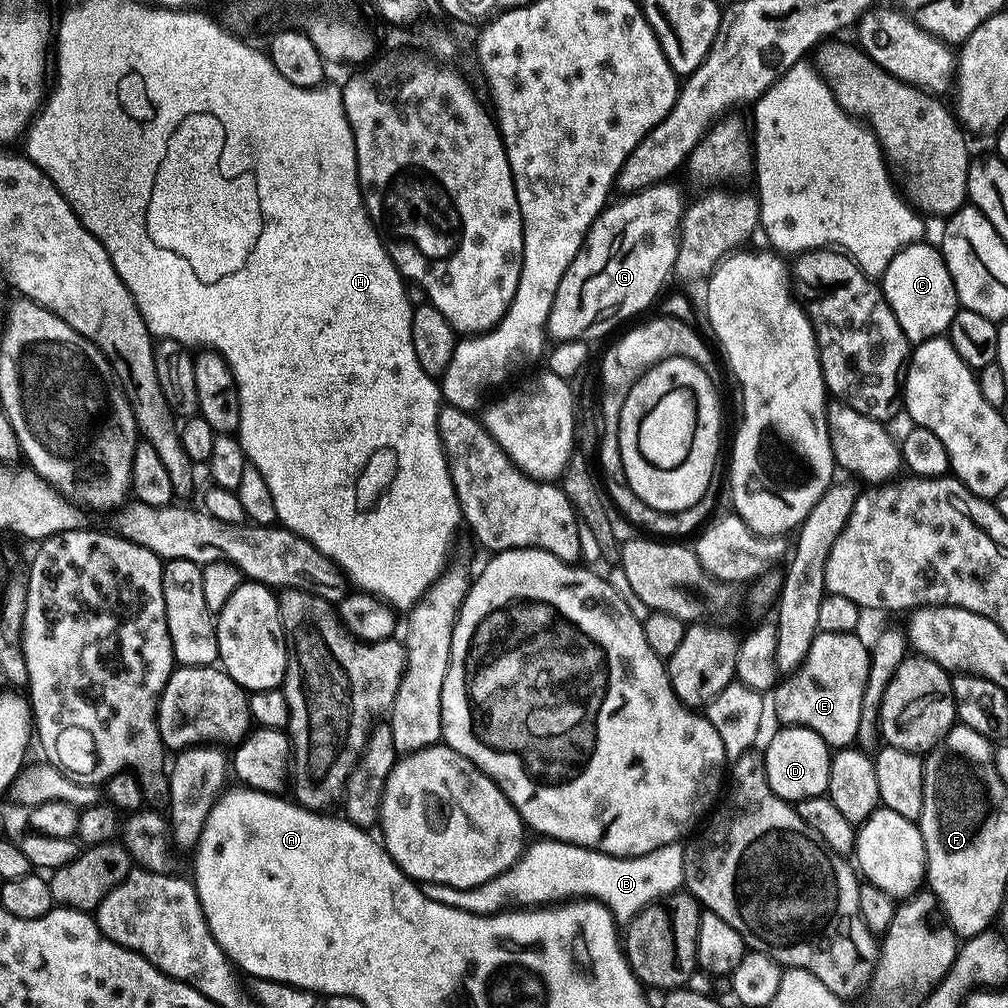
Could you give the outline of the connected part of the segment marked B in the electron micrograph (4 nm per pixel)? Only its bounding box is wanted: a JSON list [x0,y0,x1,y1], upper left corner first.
[419,838,684,922]

